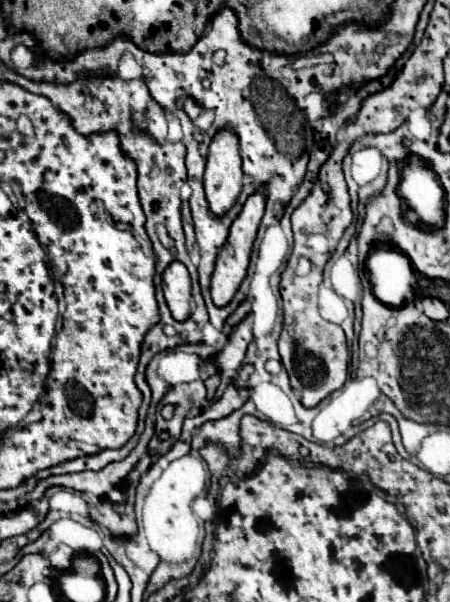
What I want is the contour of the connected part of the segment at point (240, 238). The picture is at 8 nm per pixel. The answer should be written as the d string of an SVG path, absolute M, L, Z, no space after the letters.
M257 188L249 198L247 202L243 204L239 216L233 220L231 228L229 228L229 238L227 242L221 246L219 254L217 254L217 264L215 264L215 270L213 270L213 276L211 276L211 296L213 296L213 302L215 306L225 306L237 292L239 284L243 282L245 274L247 274L247 266L249 266L249 256L251 256L251 246L253 246L253 240L257 236L257 228L261 224L261 218L265 214L265 202L267 202L267 196L265 196L265 188Z

